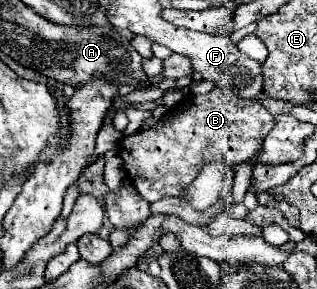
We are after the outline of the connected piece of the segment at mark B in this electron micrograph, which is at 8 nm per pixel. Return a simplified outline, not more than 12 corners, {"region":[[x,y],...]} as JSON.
{"region":[[214,88],[122,138],[140,196],[180,196],[208,162],[252,158],[276,120]]}

